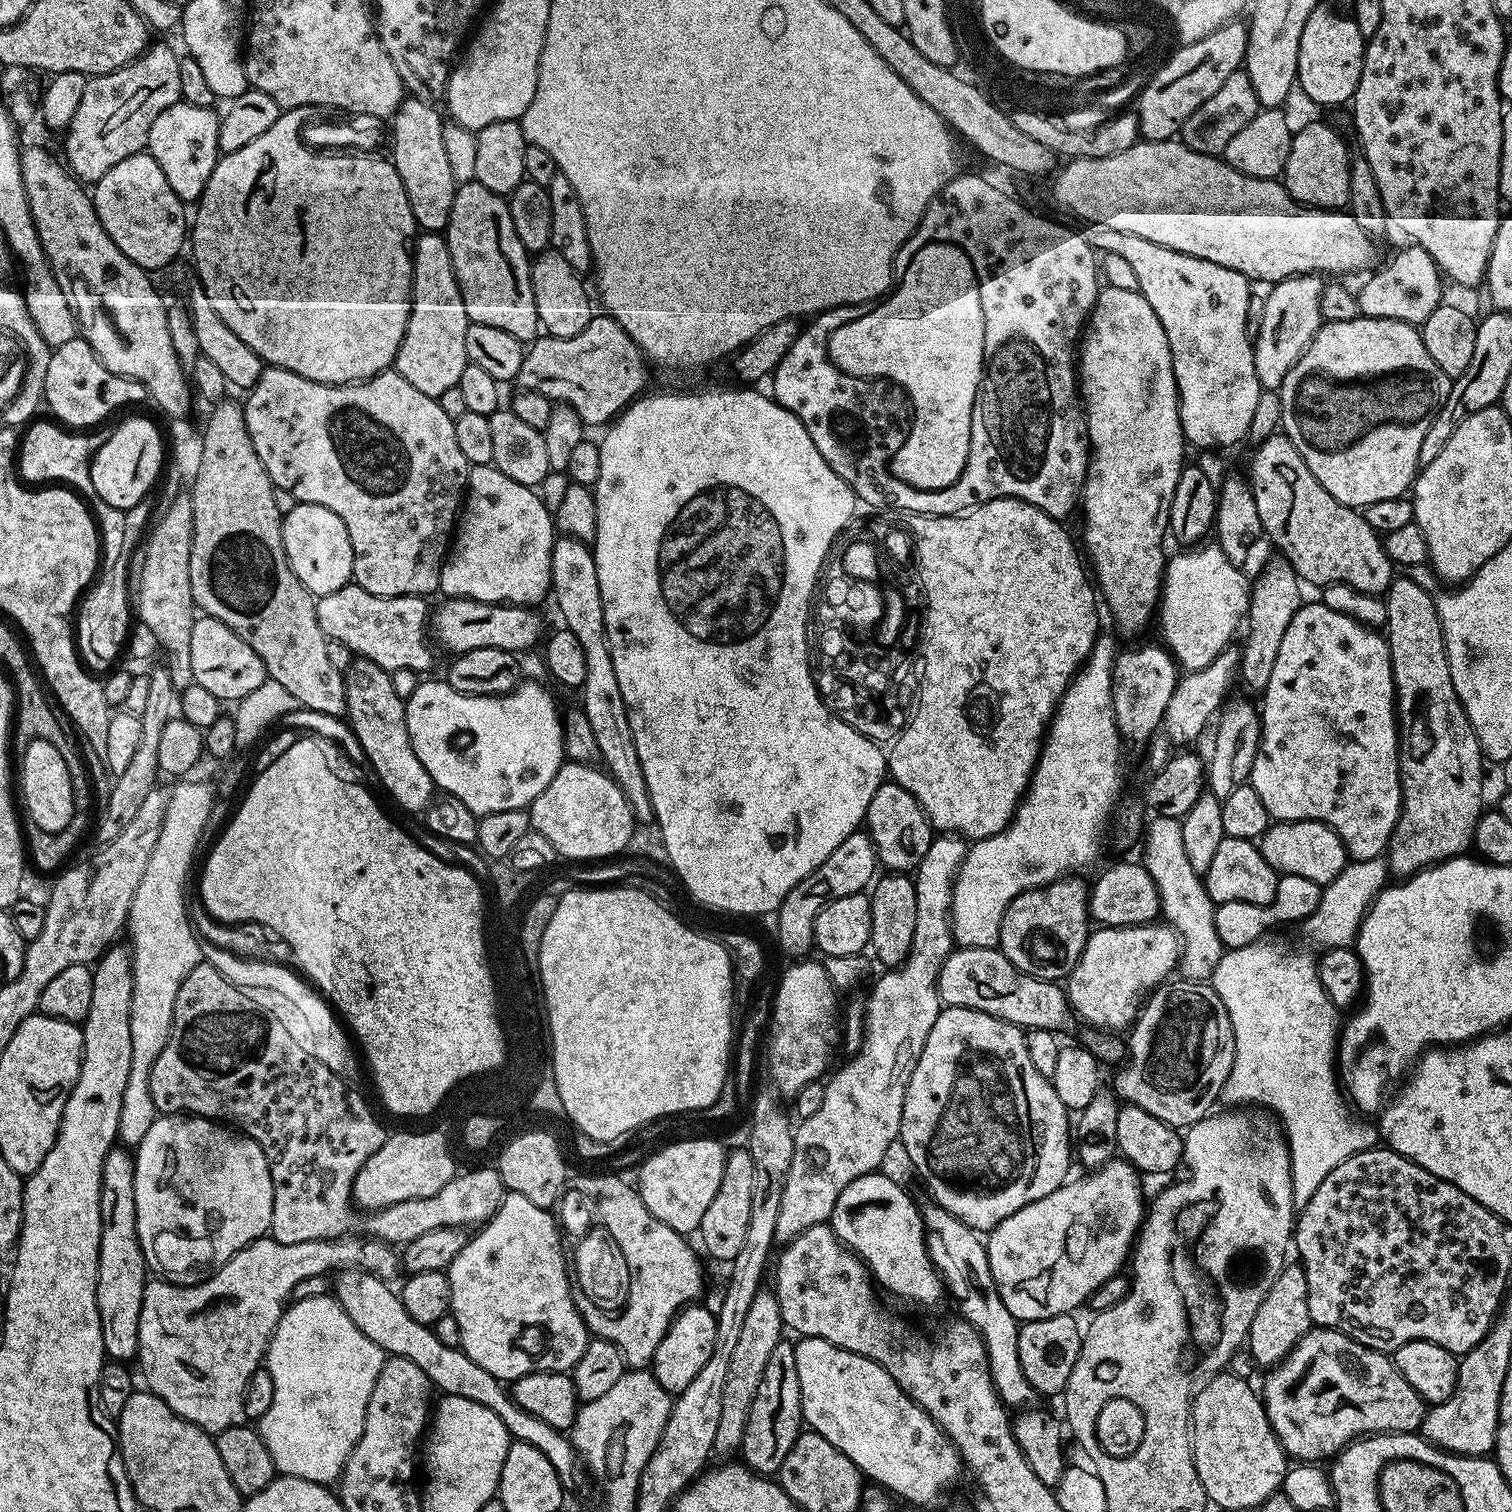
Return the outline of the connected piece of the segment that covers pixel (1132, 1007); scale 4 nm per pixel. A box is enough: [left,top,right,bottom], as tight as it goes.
[1066,922,1180,1030]

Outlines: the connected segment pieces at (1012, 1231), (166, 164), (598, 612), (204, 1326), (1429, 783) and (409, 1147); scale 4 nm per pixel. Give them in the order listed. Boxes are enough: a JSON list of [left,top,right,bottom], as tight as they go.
[[986,1158,1146,1322],[147,102,222,202],[550,535,653,825],[138,1234,402,1434],[1386,574,1486,878],[352,1130,458,1210]]

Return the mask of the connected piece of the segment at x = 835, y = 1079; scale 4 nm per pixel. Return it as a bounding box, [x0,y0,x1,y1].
[774,834,969,1246]

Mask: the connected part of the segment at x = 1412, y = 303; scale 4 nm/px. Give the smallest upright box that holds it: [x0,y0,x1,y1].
[1356,243,1442,326]

